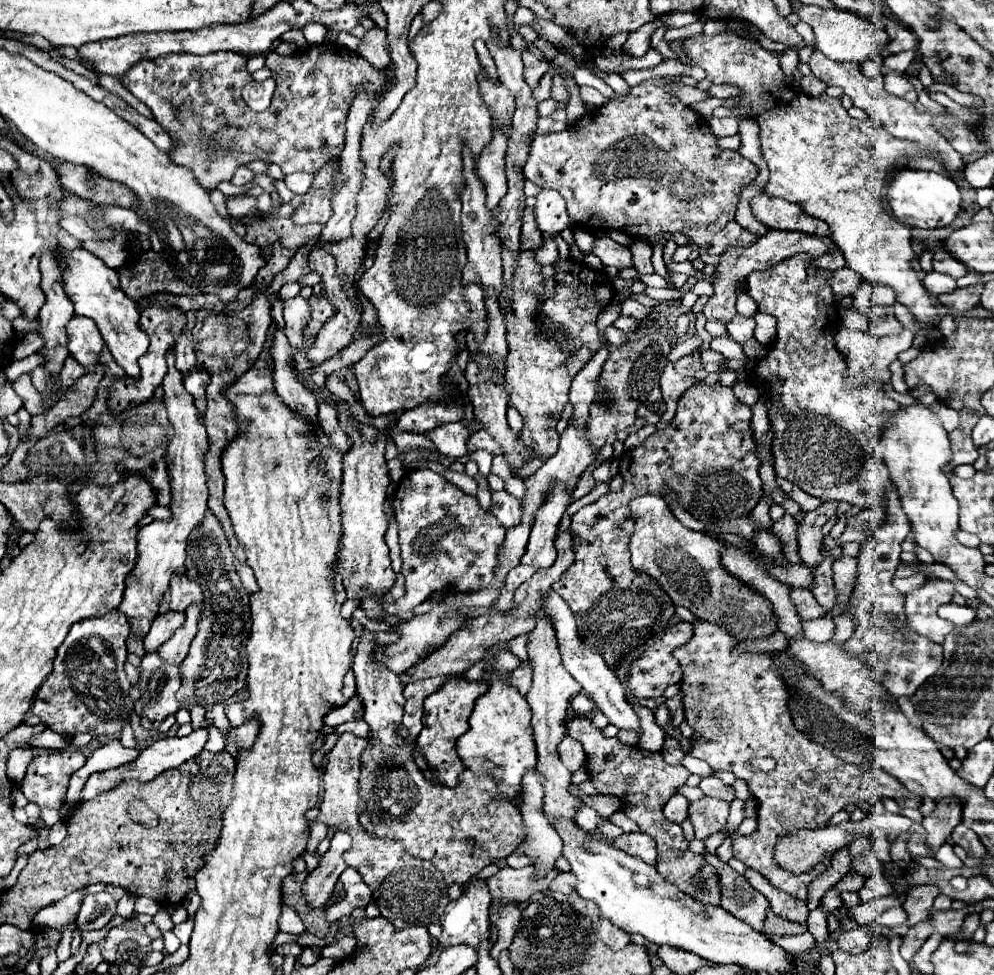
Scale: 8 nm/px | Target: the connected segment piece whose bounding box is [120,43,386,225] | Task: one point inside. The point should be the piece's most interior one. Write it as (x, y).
(198, 98)

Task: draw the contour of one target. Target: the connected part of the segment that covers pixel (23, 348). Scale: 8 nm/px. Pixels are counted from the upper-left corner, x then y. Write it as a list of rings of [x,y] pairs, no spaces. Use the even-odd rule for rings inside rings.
[[[28,333],[24,337],[24,341],[18,341],[18,345],[14,347],[14,359],[26,359],[28,355],[36,353],[42,347],[42,337],[38,333]]]

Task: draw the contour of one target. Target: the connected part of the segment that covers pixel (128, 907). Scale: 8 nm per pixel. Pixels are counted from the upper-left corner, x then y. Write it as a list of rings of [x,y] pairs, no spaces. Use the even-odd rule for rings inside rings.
[[[126,893],[124,899],[122,899],[122,901],[118,903],[118,907],[116,907],[116,915],[118,915],[118,917],[124,917],[124,919],[126,919],[126,917],[132,917],[132,915],[134,915],[134,901],[136,901],[136,899],[134,899],[130,893]]]

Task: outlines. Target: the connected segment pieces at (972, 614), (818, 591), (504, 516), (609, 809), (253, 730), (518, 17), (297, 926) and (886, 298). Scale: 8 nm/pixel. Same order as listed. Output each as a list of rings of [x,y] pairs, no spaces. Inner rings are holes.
[[[950,603],[950,609],[946,609],[946,619],[950,619],[954,625],[966,625],[976,619],[976,611],[970,607],[960,607],[956,603]]]
[[[824,549],[824,561],[816,567],[816,575],[814,575],[814,587],[812,587],[812,595],[818,601],[818,605],[822,605],[824,609],[834,609],[836,605],[836,591],[834,591],[834,581],[832,581],[832,557],[830,553]]]
[[[492,491],[490,511],[498,517],[498,521],[506,529],[516,525],[516,521],[522,517],[520,501],[514,495],[510,495],[508,491]]]
[[[590,795],[586,805],[594,807],[602,817],[610,817],[614,811],[620,809],[620,803],[614,797],[604,797],[604,795]]]
[[[250,717],[240,727],[230,727],[228,733],[224,733],[226,743],[234,745],[236,749],[250,749],[260,733],[260,721],[256,717]]]
[[[518,7],[518,11],[514,13],[514,17],[512,17],[512,23],[516,25],[516,27],[520,27],[520,25],[534,25],[538,19],[536,19],[536,15],[530,11],[530,9],[526,9],[526,7]]]
[[[284,905],[282,913],[280,913],[280,921],[278,921],[278,929],[280,929],[280,931],[284,931],[284,933],[292,933],[292,935],[300,935],[300,933],[304,931],[304,925],[302,925],[302,921],[300,921],[298,913],[296,913],[296,911],[292,911],[292,909],[288,909],[288,907]]]
[[[874,284],[871,301],[872,304],[886,309],[895,303],[895,294],[891,288]]]

